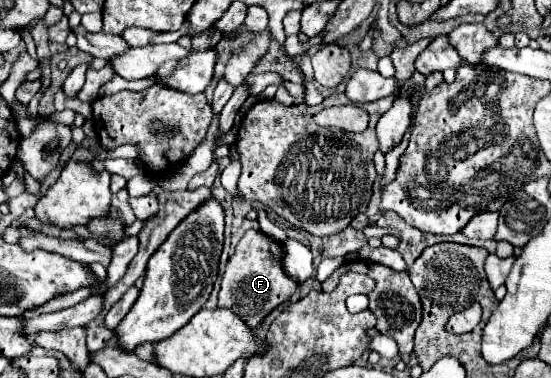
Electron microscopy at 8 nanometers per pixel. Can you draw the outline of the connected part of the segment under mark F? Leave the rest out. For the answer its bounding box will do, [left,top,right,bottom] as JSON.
[218,231,298,329]

